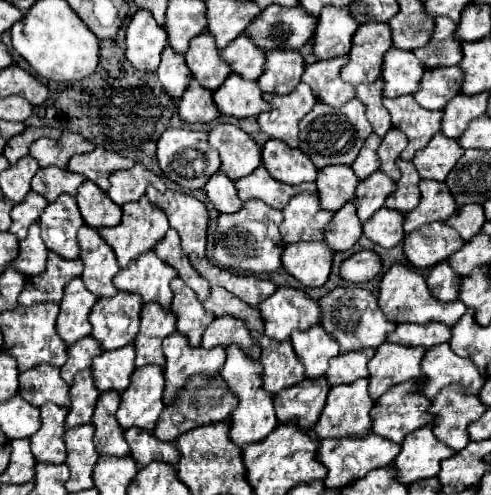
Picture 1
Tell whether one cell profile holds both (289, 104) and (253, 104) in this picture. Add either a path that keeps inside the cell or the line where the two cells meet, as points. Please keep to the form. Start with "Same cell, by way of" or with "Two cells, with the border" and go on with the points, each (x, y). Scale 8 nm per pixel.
Two cells, with the border (257, 117), (259, 114), (261, 114), (261, 112), (264, 112), (266, 109), (270, 108), (269, 103), (266, 101), (266, 99), (264, 99), (265, 94)

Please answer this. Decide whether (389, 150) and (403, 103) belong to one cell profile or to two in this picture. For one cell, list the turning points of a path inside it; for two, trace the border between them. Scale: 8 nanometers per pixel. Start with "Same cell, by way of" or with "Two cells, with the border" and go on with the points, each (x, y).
Two cells, with the border (392, 127), (397, 128), (397, 130), (400, 130), (408, 138), (407, 147), (401, 152), (401, 154), (399, 154), (398, 159)

